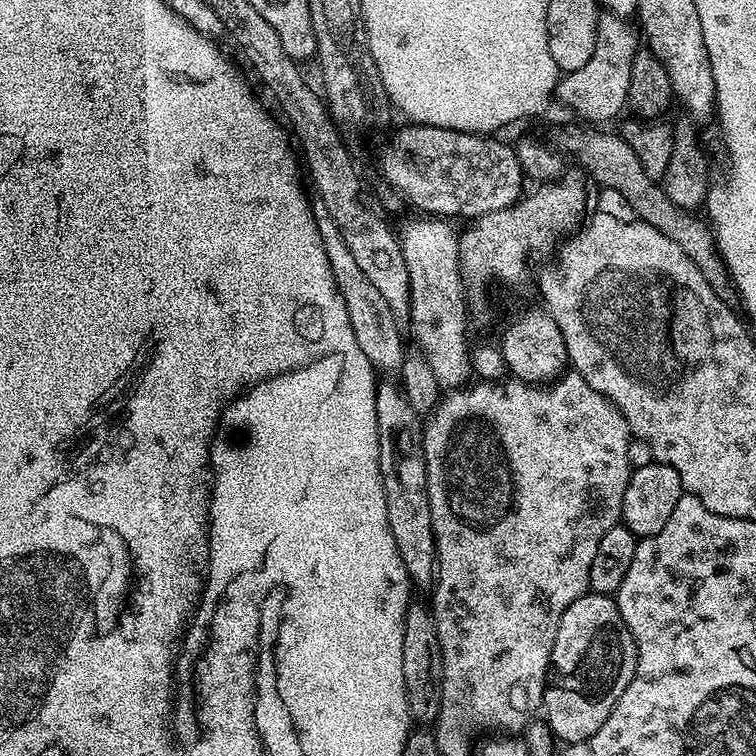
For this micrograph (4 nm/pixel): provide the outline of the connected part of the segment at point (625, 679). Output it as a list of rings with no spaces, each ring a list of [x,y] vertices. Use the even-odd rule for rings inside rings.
[[[589,590],[582,598],[570,602],[570,606],[566,606],[566,614],[562,614],[562,622],[558,622],[550,679],[544,689],[542,712],[543,715],[548,715],[546,723],[553,737],[557,741],[564,740],[565,745],[570,745],[598,734],[598,726],[602,726],[602,722],[610,718],[610,710],[614,710],[618,698],[622,698],[622,690],[630,686],[635,669],[636,640],[630,634],[615,599]]]

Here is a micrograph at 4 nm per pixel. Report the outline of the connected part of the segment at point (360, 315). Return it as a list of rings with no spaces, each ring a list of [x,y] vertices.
[[[312,209],[312,216],[316,219],[318,234],[336,278],[336,289],[342,294],[342,302],[346,302],[346,314],[350,314],[350,326],[354,330],[354,338],[358,338],[358,346],[362,346],[362,354],[366,354],[377,373],[399,373],[406,357],[406,349],[404,350],[404,340],[400,337],[400,328],[396,325],[399,324],[398,317],[392,313],[390,306],[386,306],[386,298],[382,298],[382,293],[371,284],[370,278],[362,274],[362,269],[358,267],[354,254],[350,254],[350,249],[346,247],[338,226],[334,226],[334,218],[330,218],[328,212],[318,212],[315,209]]]

